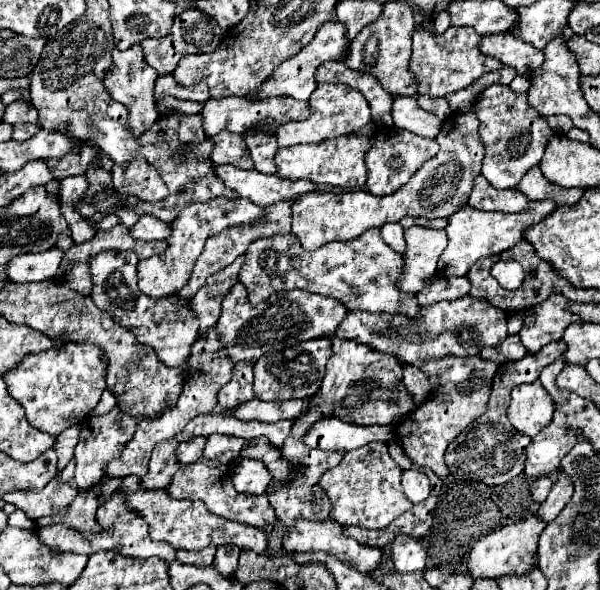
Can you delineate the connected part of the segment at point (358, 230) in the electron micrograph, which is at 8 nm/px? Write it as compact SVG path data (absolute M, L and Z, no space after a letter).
M451 114L435 140L439 140L439 152L427 160L417 174L411 176L397 192L389 196L375 196L367 190L349 192L307 192L293 204L293 234L305 250L317 250L331 240L353 240L369 228L379 228L387 222L399 222L403 216L425 218L449 218L461 210L471 194L473 180L479 176L483 162L483 142L479 138L477 116Z

